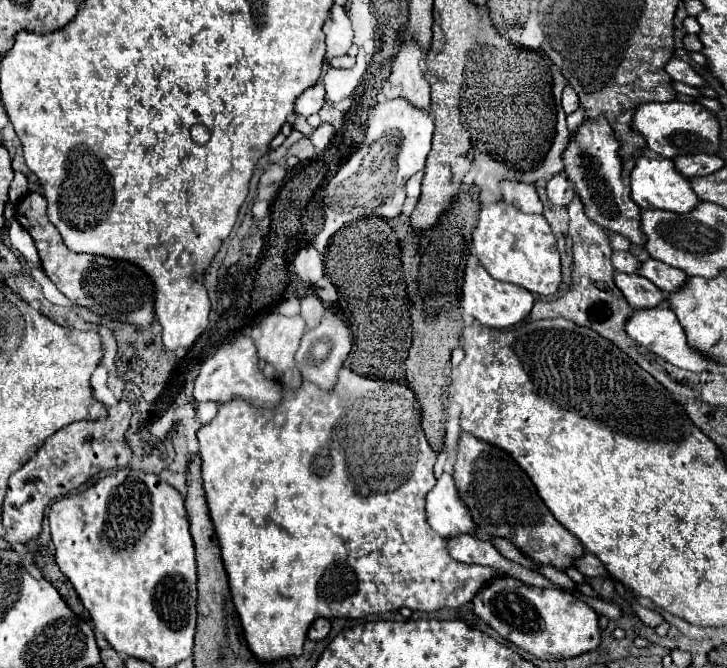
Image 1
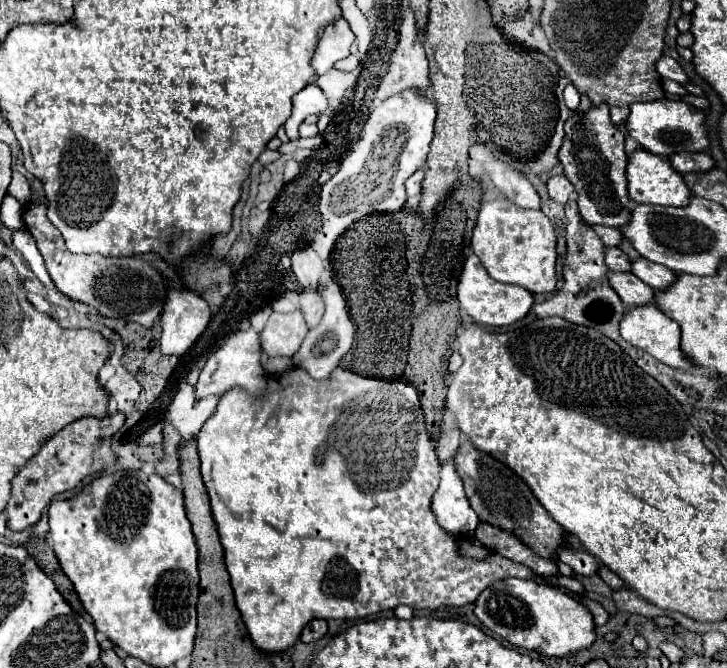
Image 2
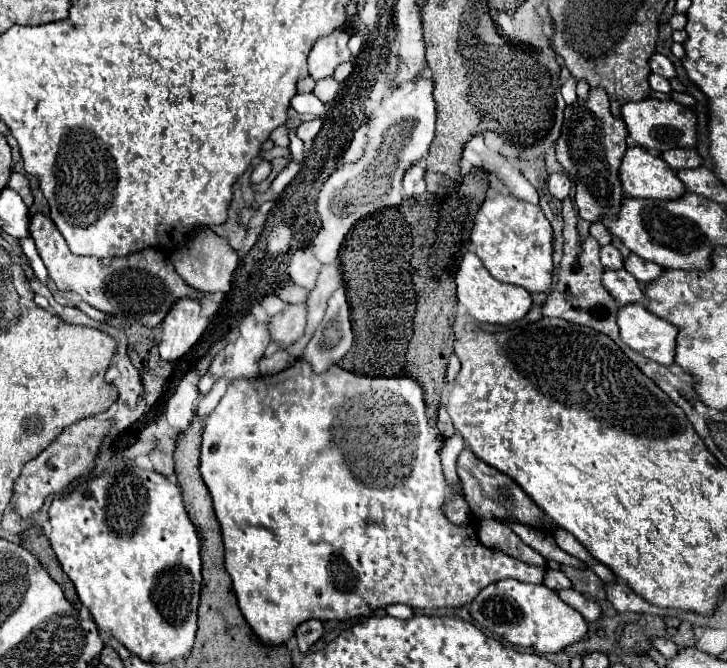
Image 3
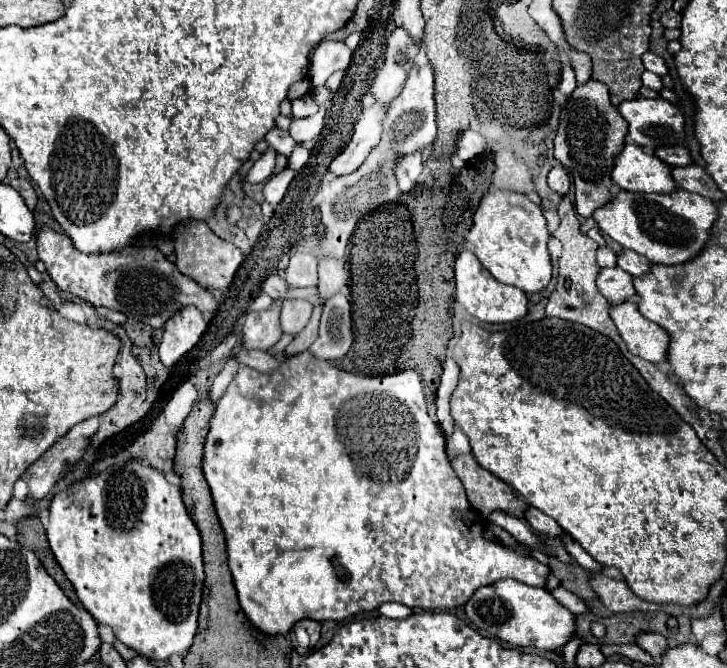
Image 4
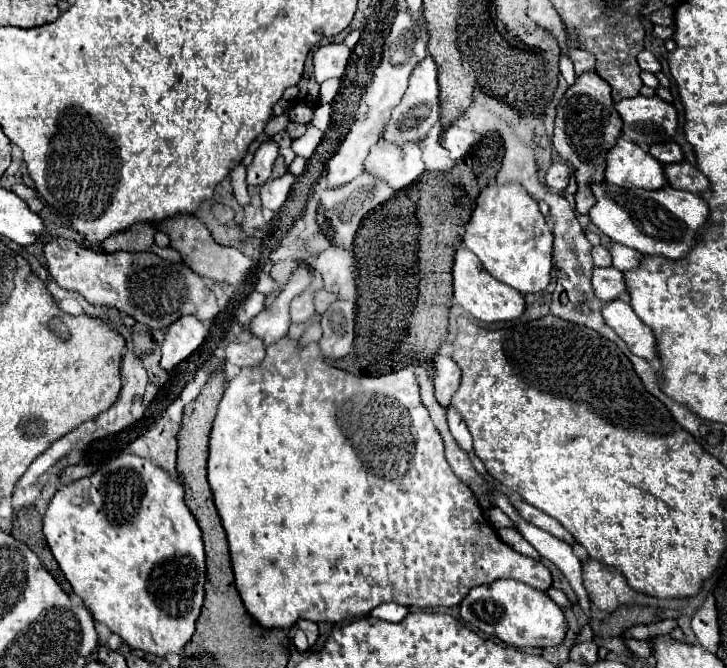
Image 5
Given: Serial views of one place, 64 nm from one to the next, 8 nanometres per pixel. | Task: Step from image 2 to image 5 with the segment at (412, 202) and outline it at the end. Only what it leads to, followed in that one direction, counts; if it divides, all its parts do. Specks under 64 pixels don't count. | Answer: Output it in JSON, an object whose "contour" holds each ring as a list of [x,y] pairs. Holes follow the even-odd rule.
{"contour":[[[380,132],[378,142],[372,146],[368,158],[364,160],[364,172],[380,182],[386,182],[388,186],[410,186],[424,170],[422,150],[418,144],[404,142],[396,146],[384,138],[384,132]]]}

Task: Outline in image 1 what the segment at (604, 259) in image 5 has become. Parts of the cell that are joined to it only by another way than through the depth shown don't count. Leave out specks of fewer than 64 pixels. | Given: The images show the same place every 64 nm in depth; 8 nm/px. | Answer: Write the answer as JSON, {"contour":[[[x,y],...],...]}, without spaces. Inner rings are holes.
{"contour":[[[614,250],[610,260],[612,260],[612,266],[614,266],[616,272],[626,272],[626,274],[634,274],[636,268],[640,266],[640,262],[630,252],[618,252],[618,250]]]}

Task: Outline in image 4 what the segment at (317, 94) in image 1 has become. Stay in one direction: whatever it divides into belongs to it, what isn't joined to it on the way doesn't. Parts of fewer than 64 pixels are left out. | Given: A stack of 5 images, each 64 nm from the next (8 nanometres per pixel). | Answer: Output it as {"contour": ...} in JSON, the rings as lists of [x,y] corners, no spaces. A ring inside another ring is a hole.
{"contour":[[[302,96],[292,102],[293,119],[307,118],[316,112],[318,112],[318,104],[310,96]],[[294,146],[294,152],[292,152],[290,160],[288,160],[288,168],[294,170],[294,172],[300,172],[302,166],[308,162],[308,156],[310,156],[310,152],[304,152],[304,148]]]}

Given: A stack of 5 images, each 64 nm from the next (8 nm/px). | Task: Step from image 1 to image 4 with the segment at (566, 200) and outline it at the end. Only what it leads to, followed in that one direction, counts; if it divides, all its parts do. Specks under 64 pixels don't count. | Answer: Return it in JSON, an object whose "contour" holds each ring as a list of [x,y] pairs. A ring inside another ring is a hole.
{"contour":[[[556,164],[548,174],[548,186],[558,194],[566,194],[570,190],[570,184],[572,182],[570,182],[568,170],[562,164]]]}

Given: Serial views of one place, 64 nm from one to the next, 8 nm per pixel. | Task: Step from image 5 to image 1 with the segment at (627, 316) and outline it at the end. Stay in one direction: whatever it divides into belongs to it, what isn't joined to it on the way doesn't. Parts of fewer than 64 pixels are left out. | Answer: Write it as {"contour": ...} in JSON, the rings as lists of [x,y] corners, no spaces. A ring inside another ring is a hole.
{"contour":[[[654,306],[654,308],[644,308],[644,310],[636,310],[628,322],[626,322],[626,334],[628,338],[632,338],[634,342],[638,342],[640,346],[644,346],[646,350],[650,350],[652,354],[660,356],[662,360],[678,366],[678,368],[684,368],[684,370],[690,370],[690,372],[704,372],[708,364],[708,358],[700,356],[696,350],[688,348],[686,344],[686,336],[684,336],[684,330],[680,326],[680,322],[676,320],[676,316],[672,314],[672,310],[668,310],[666,306]]]}

